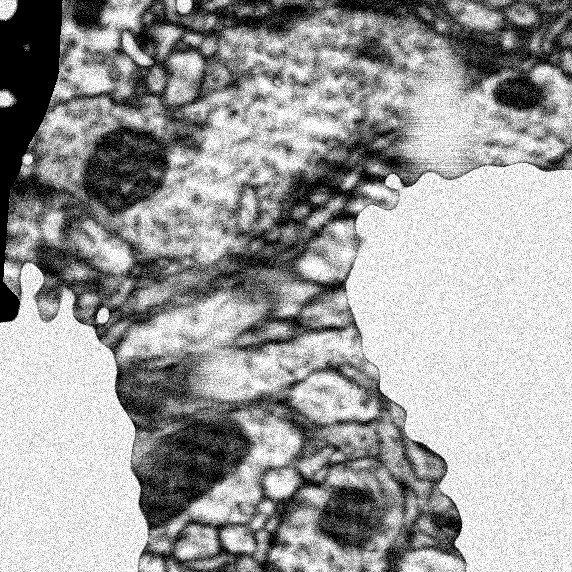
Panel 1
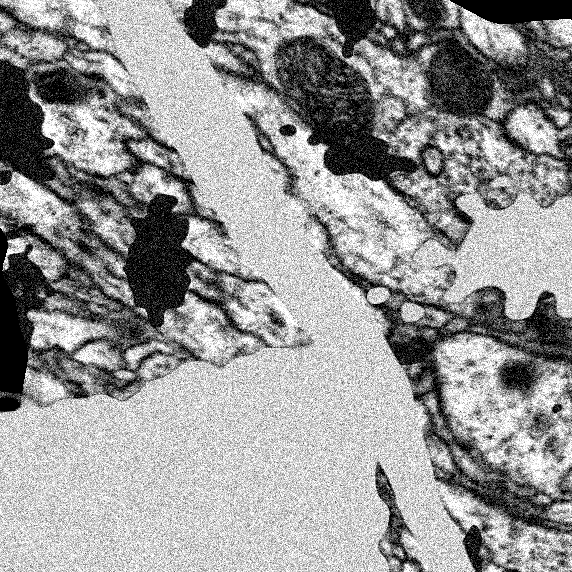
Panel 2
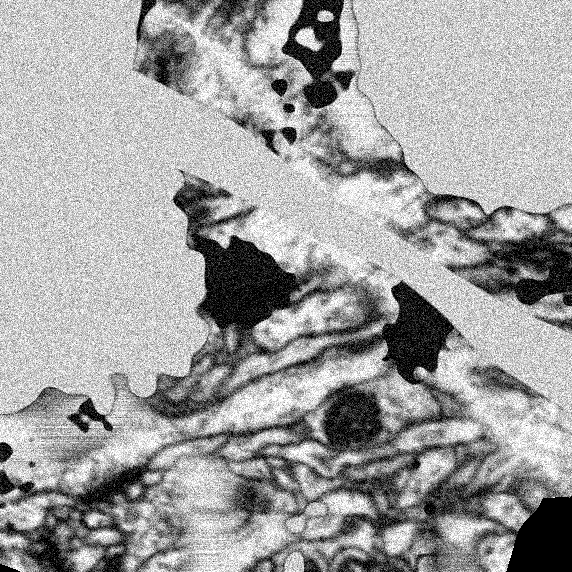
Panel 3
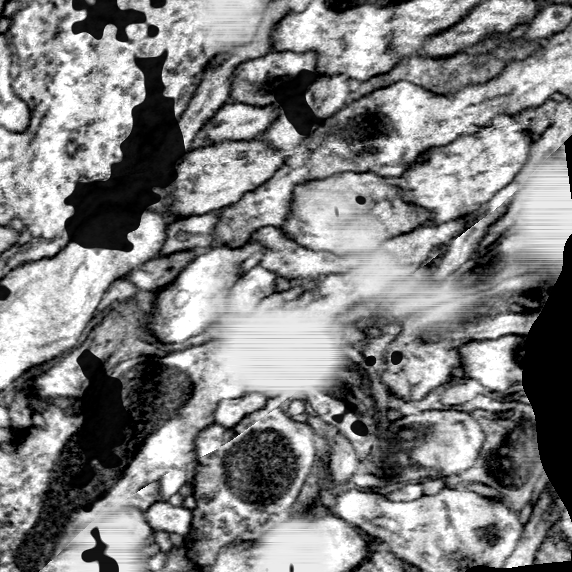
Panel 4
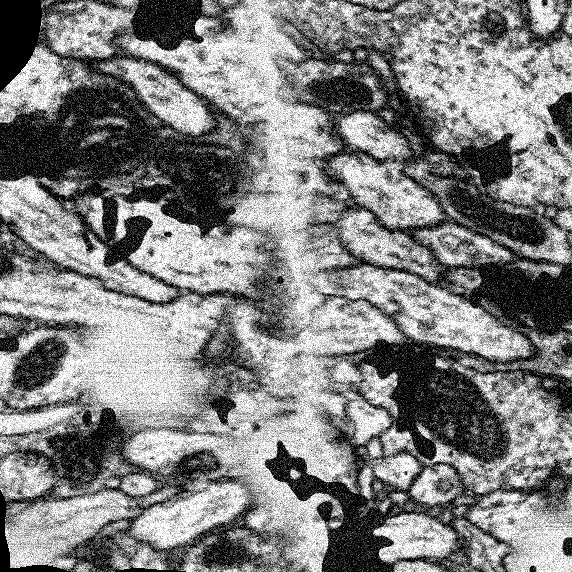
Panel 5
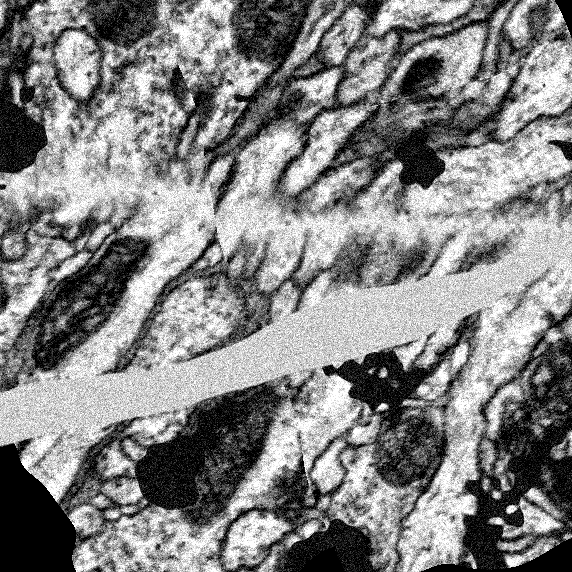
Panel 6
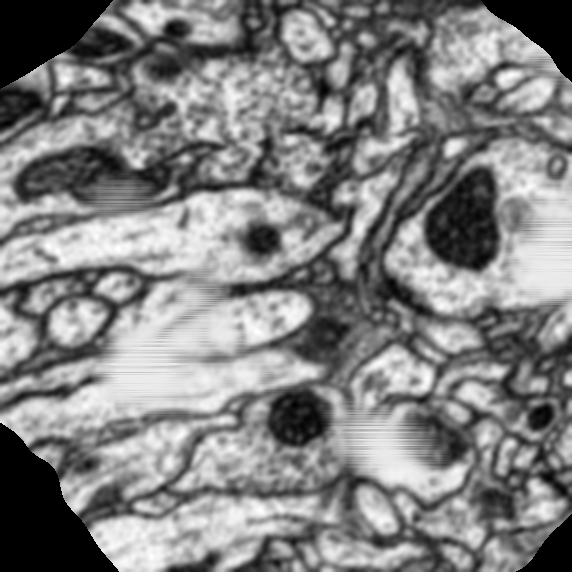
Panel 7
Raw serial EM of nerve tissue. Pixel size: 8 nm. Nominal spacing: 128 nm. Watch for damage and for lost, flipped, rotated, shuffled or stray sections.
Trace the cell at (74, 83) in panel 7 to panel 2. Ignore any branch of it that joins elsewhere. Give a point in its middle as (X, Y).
(390, 11)

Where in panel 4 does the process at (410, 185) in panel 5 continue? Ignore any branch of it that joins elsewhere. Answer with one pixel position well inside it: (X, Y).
(212, 177)

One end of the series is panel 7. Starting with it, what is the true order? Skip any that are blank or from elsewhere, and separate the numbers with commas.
7, 2, 3, 6, 4, 1, 5

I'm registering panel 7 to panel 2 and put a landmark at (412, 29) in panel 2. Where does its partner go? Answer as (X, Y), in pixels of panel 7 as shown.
(89, 65)

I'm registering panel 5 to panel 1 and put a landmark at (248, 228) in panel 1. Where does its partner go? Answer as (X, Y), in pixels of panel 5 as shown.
(462, 172)

